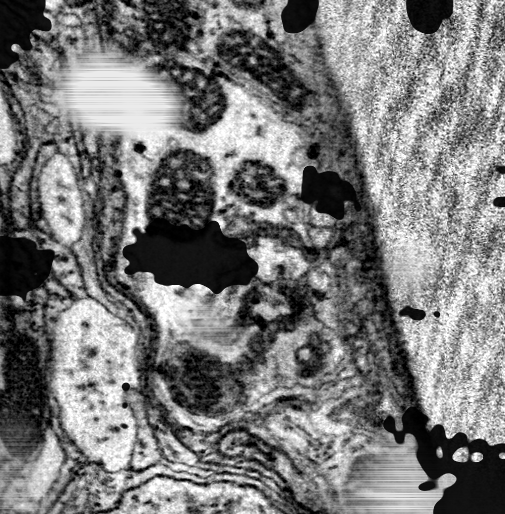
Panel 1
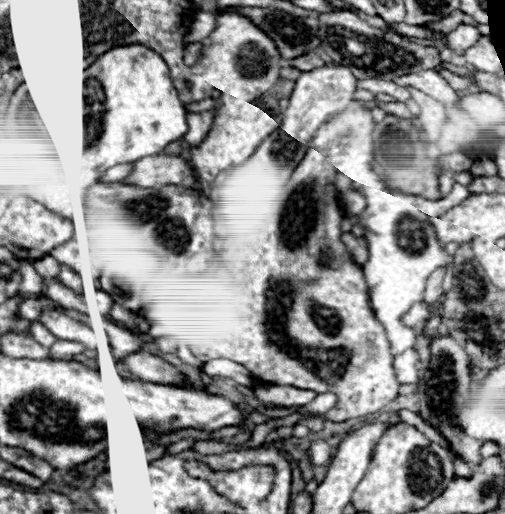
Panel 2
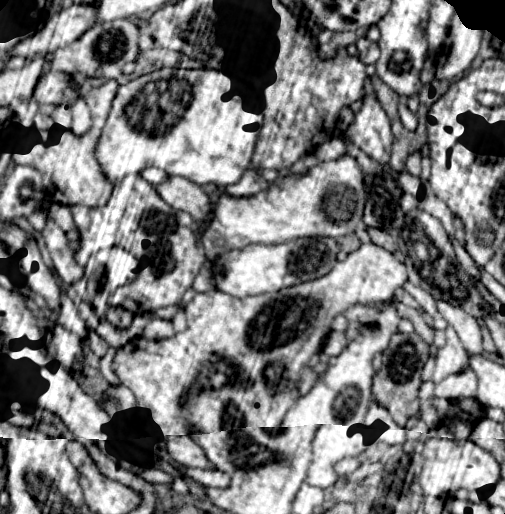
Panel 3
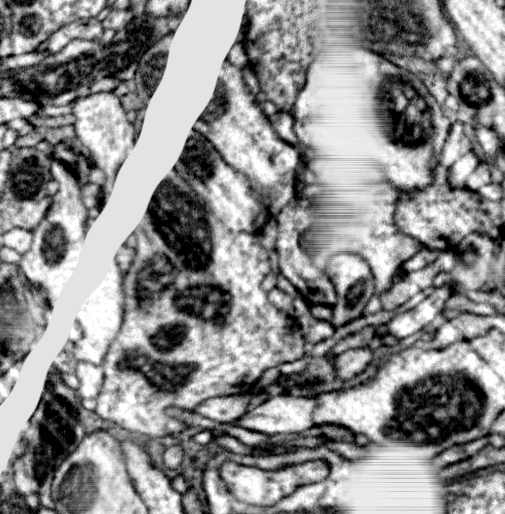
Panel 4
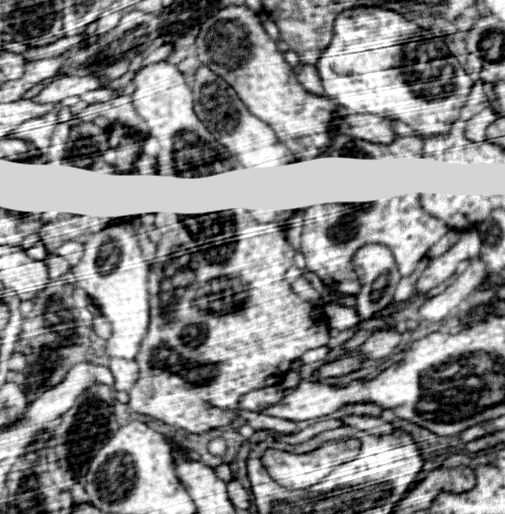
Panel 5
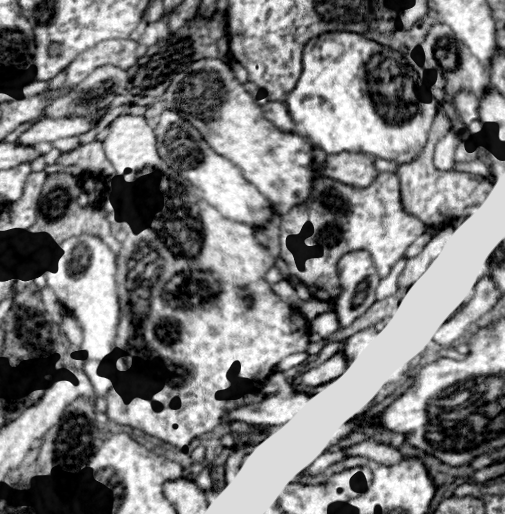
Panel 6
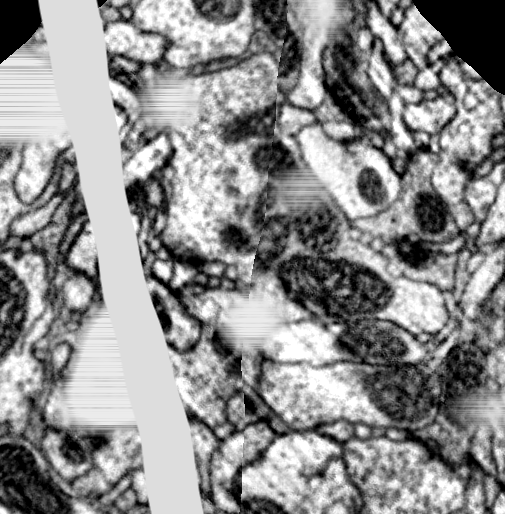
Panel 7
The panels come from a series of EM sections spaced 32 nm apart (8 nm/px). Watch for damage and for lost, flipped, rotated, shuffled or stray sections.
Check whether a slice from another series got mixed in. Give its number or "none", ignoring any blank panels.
1

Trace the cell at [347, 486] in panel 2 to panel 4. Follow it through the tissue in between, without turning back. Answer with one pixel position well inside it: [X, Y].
[164, 507]

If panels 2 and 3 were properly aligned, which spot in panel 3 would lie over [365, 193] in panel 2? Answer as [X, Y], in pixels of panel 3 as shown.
[344, 344]

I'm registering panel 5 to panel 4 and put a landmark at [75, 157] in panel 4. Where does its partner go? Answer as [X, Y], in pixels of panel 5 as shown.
[132, 128]

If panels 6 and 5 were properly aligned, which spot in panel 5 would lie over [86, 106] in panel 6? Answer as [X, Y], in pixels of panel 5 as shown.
[113, 59]

